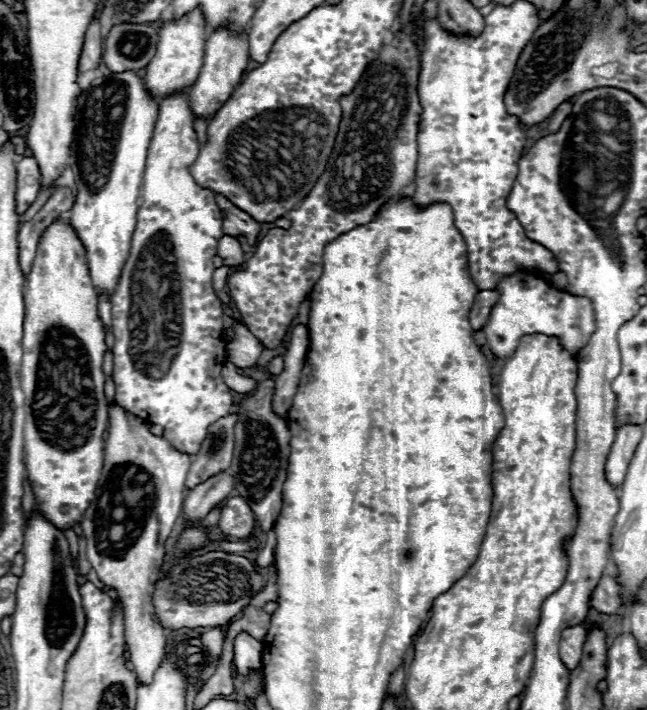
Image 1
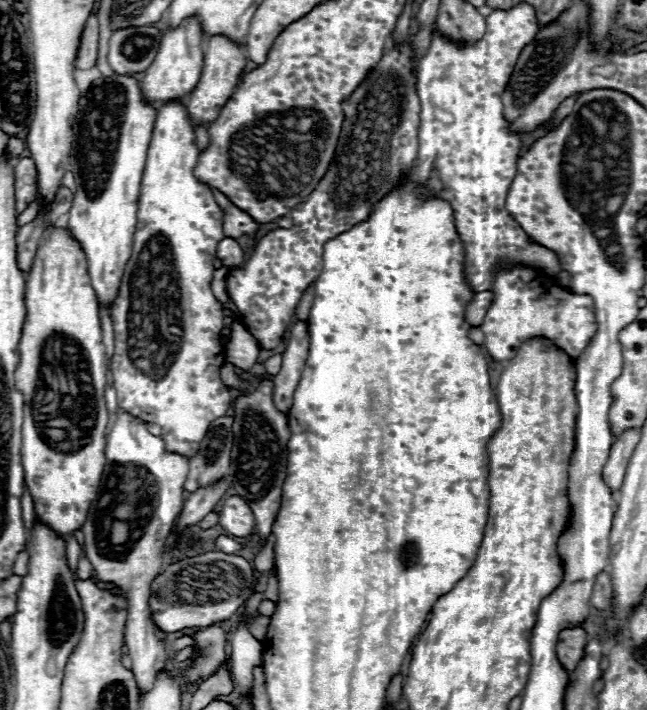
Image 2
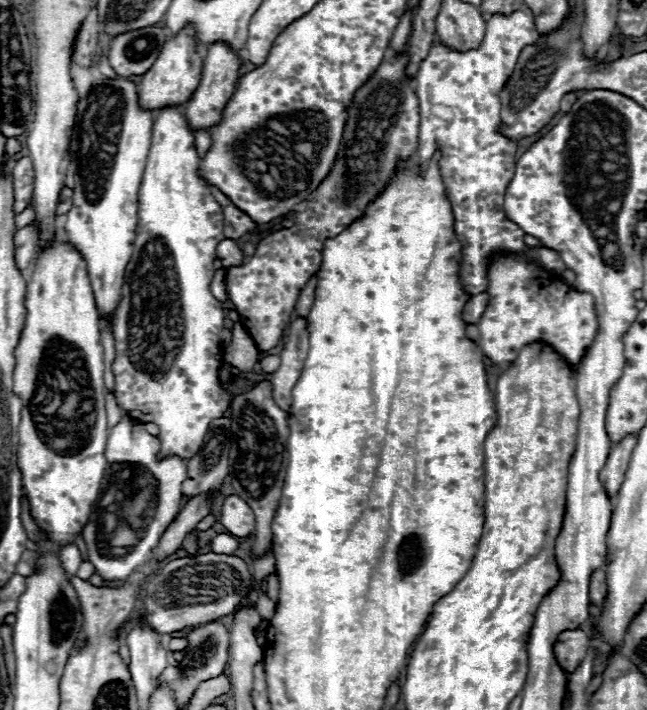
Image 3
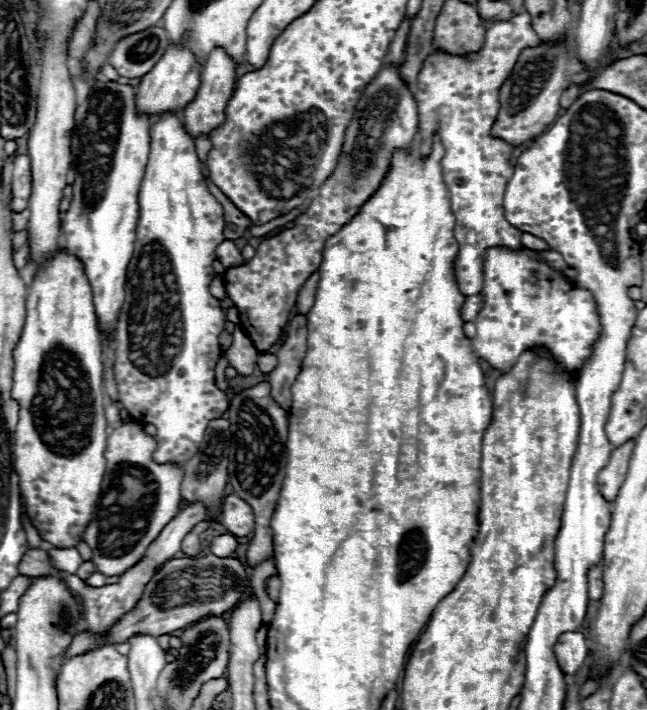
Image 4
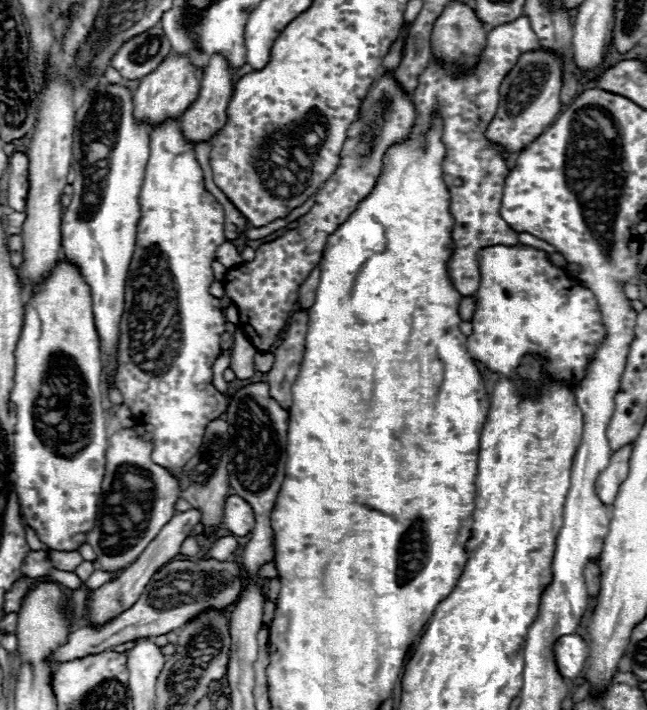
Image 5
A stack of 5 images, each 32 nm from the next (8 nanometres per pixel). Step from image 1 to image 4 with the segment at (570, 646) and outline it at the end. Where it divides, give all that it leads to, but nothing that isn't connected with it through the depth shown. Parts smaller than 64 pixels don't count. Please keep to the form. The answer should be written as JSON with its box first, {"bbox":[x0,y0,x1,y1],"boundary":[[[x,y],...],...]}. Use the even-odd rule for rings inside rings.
{"bbox":[554,632,588,676],"boundary":[[[564,632],[554,644],[558,666],[564,674],[574,676],[588,656],[588,642],[582,632]]]}

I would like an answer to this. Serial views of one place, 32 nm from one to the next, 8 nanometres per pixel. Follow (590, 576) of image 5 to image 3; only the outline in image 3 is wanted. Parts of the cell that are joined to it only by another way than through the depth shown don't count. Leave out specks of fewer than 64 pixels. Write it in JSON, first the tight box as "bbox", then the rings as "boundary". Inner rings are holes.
{"bbox":[590,570,608,606],"boundary":[[[602,570],[594,572],[592,584],[590,584],[590,600],[596,606],[604,606],[604,598],[608,594],[608,584],[606,584],[606,574]]]}

